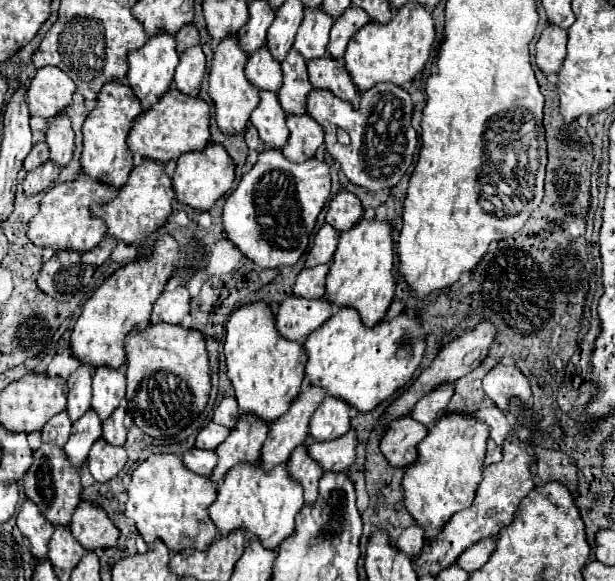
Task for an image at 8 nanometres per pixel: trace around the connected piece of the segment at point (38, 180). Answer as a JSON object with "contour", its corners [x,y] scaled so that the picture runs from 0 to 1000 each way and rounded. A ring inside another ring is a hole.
{"contour":[[[78,279],[72,286],[62,286],[59,293],[52,293],[52,296],[42,299],[42,306],[36,313],[39,334],[42,337],[65,334],[68,327],[81,324],[94,310],[94,299],[98,299],[98,286],[91,279]]]}

